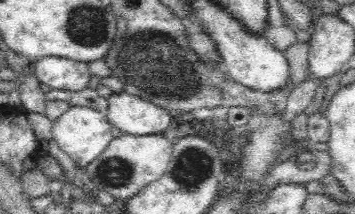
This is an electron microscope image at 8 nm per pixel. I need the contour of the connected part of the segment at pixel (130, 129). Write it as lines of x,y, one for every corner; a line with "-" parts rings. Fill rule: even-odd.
113,92
107,97
106,119
124,134
134,136
160,135
169,127
169,113
148,100
128,92

